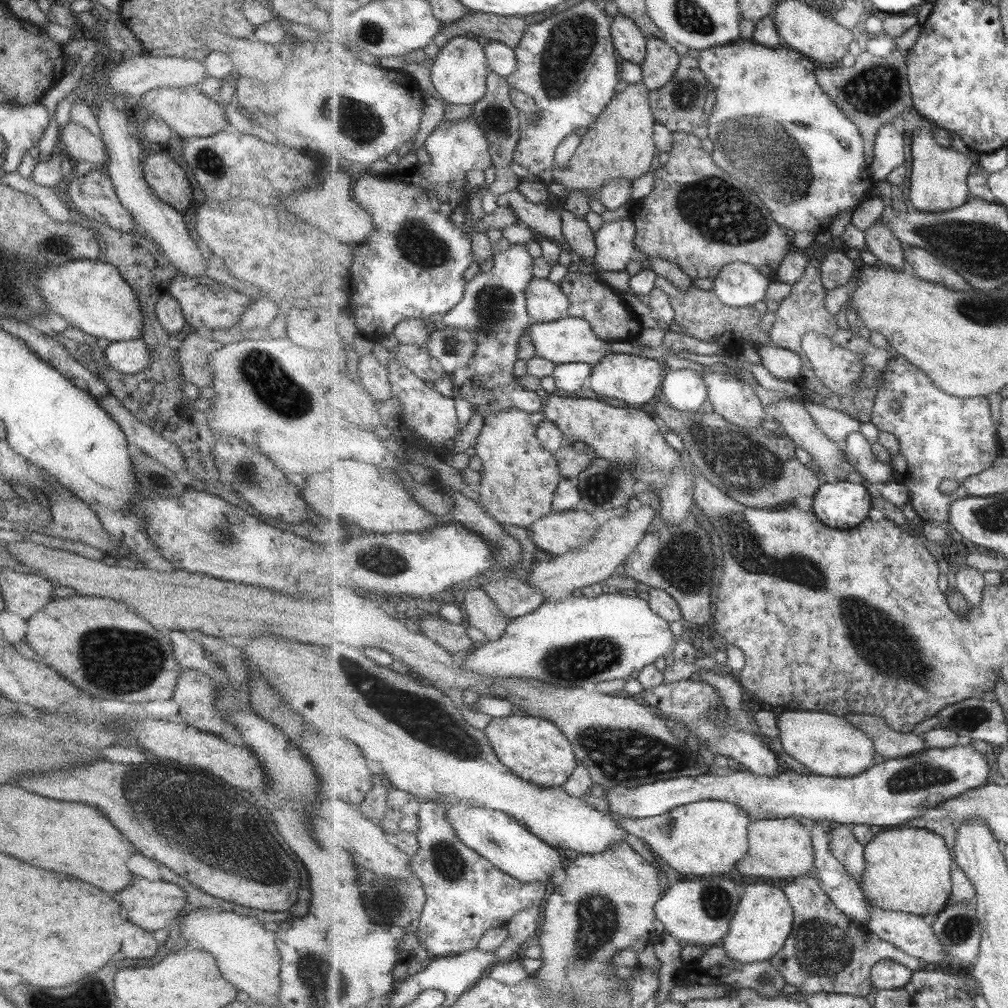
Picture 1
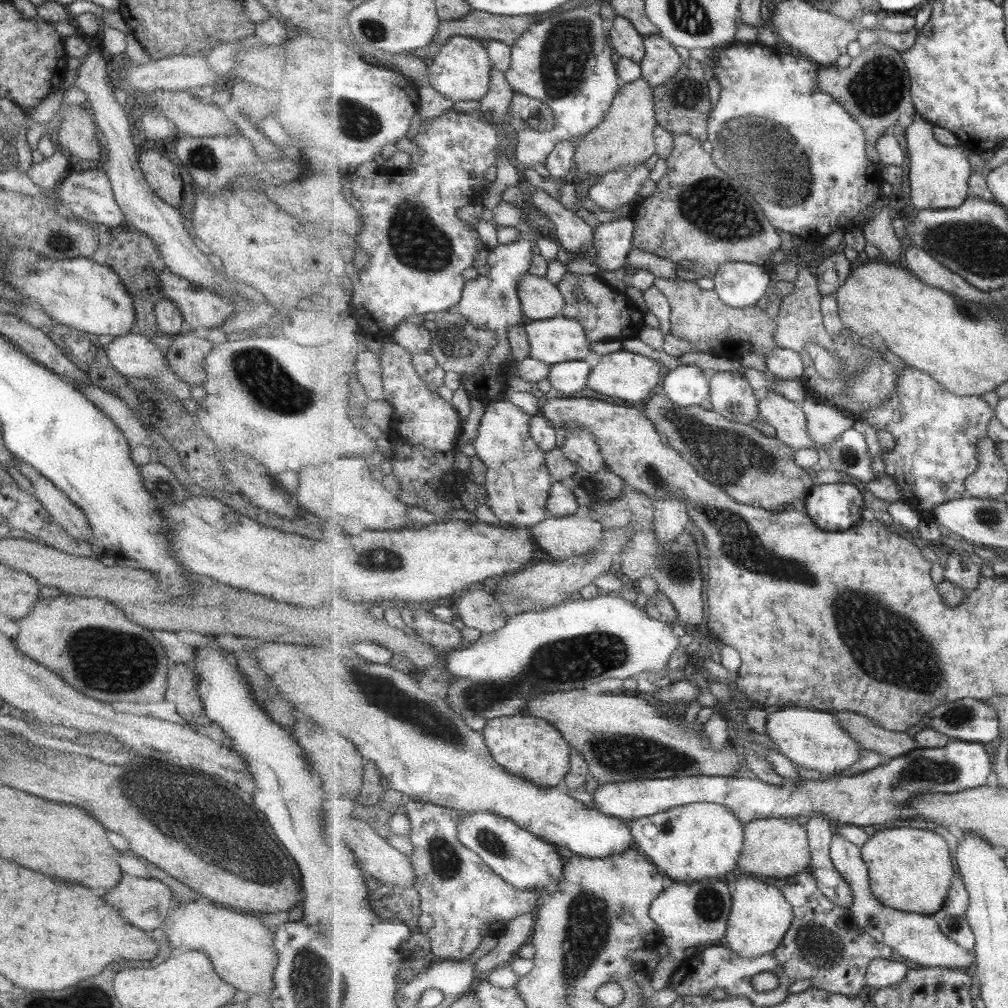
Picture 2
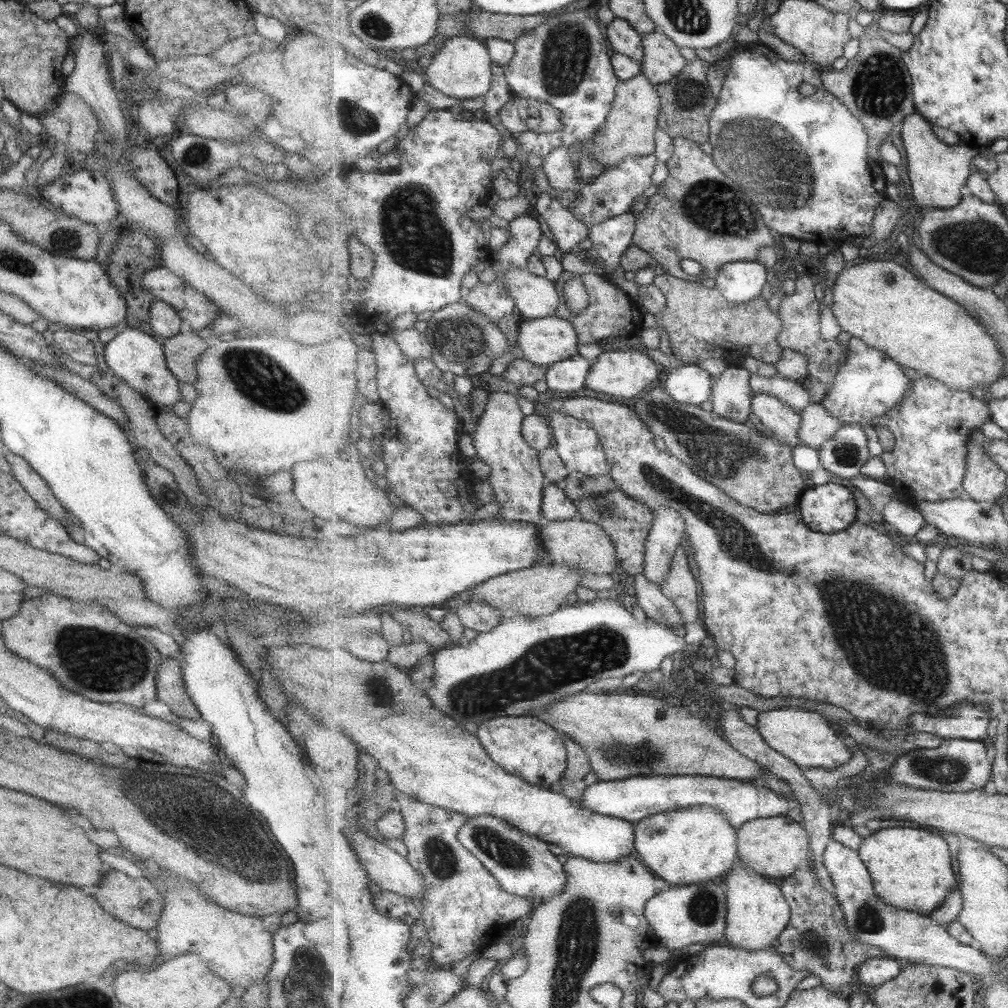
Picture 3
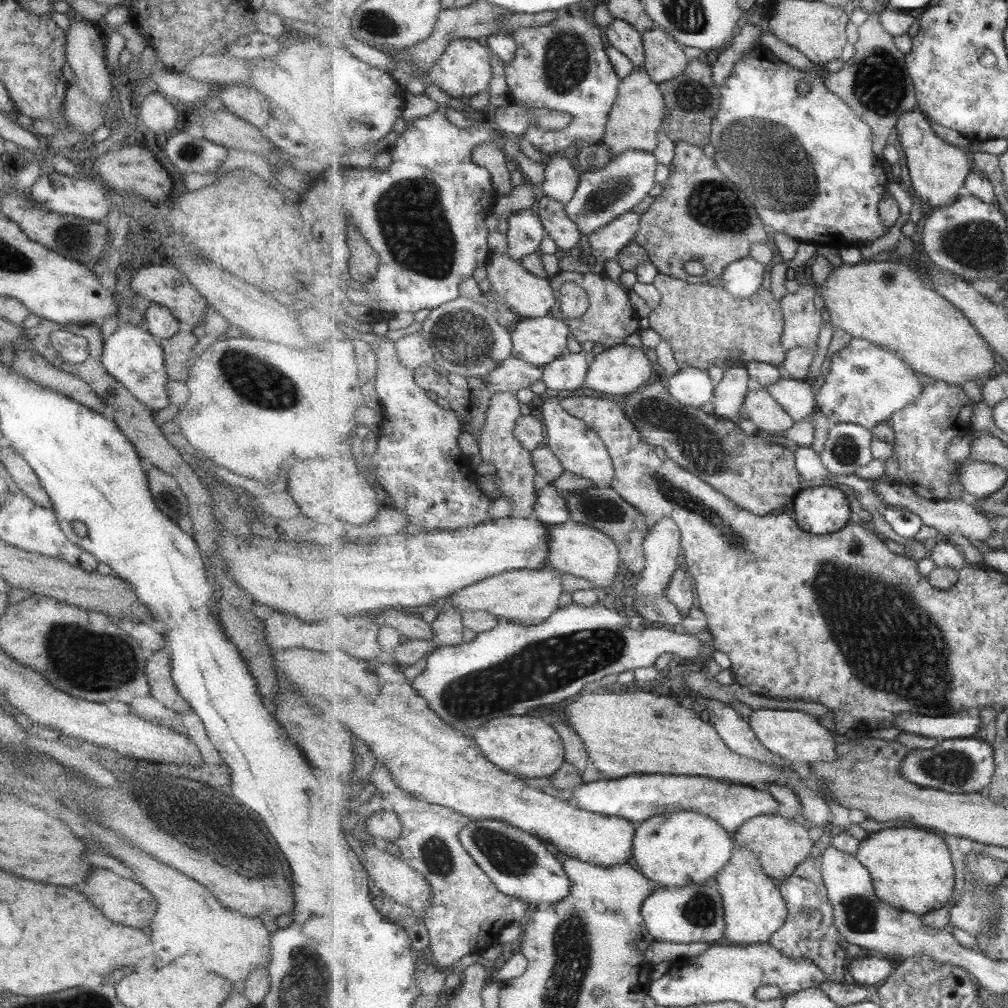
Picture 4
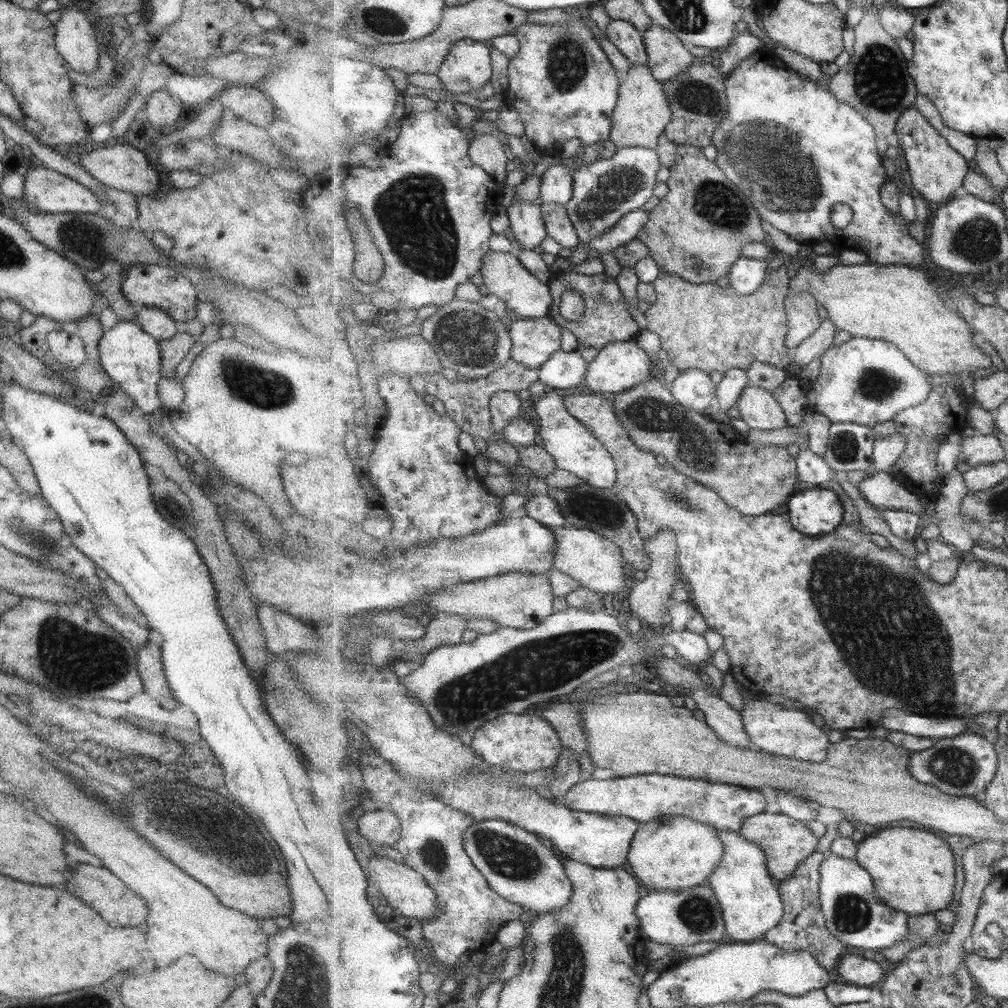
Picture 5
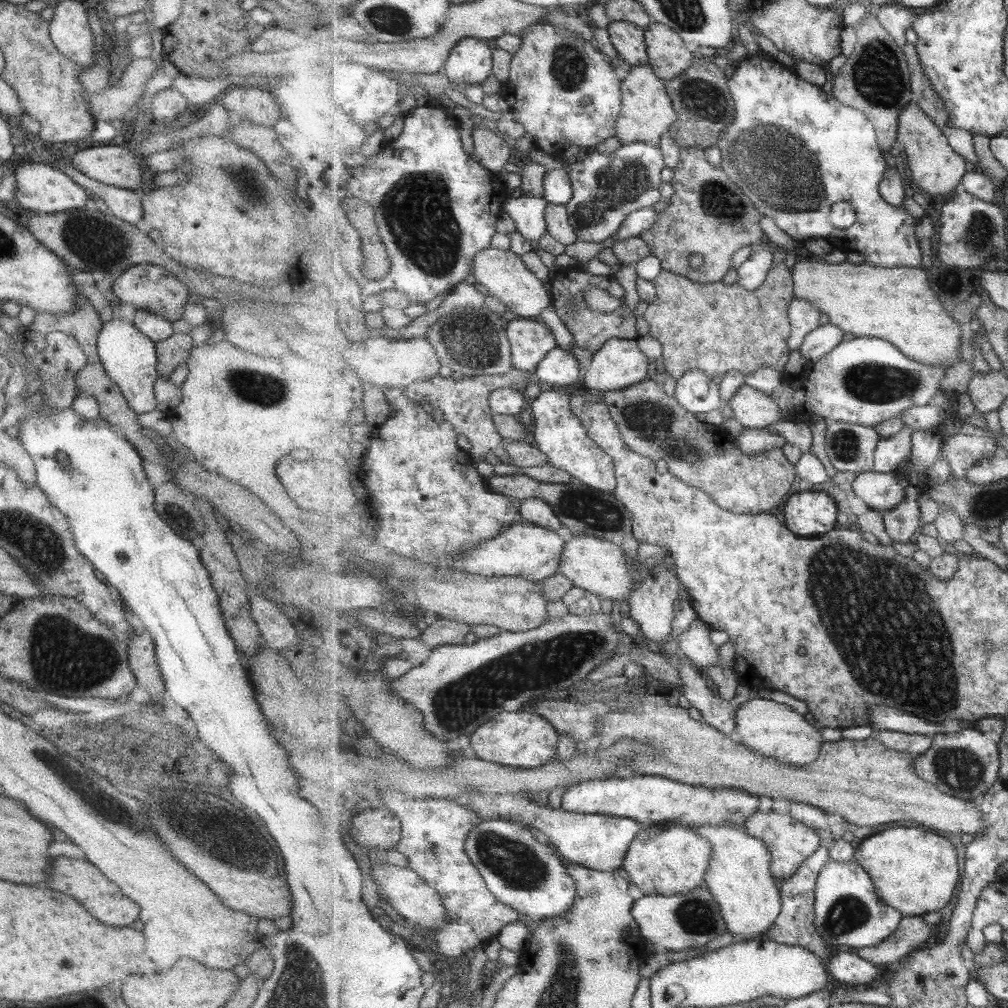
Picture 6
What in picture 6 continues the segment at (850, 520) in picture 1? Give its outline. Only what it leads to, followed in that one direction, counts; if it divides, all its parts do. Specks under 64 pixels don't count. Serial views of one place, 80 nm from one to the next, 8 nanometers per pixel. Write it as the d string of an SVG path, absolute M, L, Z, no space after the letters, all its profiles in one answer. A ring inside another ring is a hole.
M805 491L791 494L784 507L784 523L805 538L821 537L837 526L837 501L827 492Z

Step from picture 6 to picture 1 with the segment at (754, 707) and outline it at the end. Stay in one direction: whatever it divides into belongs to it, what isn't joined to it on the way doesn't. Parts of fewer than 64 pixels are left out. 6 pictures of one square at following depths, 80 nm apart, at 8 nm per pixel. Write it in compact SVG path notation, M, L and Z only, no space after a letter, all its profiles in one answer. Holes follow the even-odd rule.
M779 711L777 726L779 727L779 738L780 742L783 744L783 748L787 755L791 756L793 759L803 764L812 774L827 776L827 777L850 777L857 776L862 772L865 772L869 767L873 766L873 755L876 752L873 741L865 734L862 730L855 728L846 717L841 717L839 715L817 712L817 711Z

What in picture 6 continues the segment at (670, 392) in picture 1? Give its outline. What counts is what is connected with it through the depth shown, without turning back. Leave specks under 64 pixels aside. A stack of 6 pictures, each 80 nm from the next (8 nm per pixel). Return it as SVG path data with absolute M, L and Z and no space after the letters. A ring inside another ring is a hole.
M699 369L689 371L677 381L674 396L689 411L721 411L729 406L722 396L720 384L713 382L706 372Z

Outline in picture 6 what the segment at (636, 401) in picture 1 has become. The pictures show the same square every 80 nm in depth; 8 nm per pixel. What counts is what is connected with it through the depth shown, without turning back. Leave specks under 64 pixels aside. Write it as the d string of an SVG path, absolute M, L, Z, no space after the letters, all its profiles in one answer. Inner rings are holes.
M612 338L593 355L588 363L589 371L584 376L585 386L598 390L600 393L629 388L638 382L648 380L651 361L641 350L638 339Z

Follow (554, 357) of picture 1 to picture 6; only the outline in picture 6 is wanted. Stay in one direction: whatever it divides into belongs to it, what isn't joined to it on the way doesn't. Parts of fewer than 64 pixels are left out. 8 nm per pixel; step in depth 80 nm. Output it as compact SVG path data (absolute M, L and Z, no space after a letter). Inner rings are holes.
M510 316L506 318L506 325L513 366L517 370L535 372L547 353L557 347L553 332L539 319Z

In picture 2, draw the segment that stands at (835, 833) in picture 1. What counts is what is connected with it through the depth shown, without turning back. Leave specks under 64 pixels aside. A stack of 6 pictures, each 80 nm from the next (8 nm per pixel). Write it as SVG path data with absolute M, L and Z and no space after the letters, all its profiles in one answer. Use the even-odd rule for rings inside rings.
M836 833L830 846L830 855L833 864L842 874L842 877L851 887L853 902L850 906L854 923L860 932L870 934L877 942L883 942L905 960L916 963L920 967L946 967L974 969L977 961L976 951L968 951L959 946L952 938L949 938L940 927L940 919L934 915L924 915L916 912L903 912L897 909L883 906L884 903L877 900L870 881L868 863L864 861L861 847L849 842L847 838Z

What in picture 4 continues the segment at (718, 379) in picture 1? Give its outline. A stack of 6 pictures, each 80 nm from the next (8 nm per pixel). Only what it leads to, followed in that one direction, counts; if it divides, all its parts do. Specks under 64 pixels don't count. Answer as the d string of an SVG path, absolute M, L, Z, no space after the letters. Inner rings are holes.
M733 367L724 371L723 378L716 385L713 401L715 414L739 422L739 412L744 408L747 393L752 389L753 383L746 367Z

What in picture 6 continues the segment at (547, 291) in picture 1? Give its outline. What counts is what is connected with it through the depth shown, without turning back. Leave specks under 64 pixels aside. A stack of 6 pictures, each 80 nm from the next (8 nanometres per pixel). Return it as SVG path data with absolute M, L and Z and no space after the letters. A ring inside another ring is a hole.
M488 248L476 254L473 275L477 282L488 289L488 293L499 298L509 307L512 316L525 319L538 319L539 314L553 304L551 292L545 290L543 281L532 271L528 270L520 255L509 250Z

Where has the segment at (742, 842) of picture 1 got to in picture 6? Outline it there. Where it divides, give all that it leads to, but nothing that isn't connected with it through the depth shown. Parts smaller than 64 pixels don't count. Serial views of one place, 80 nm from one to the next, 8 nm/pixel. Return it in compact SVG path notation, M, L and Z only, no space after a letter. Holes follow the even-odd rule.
M680 823L651 825L637 835L621 870L644 896L687 894L705 885L714 853L712 842L696 833L696 827Z

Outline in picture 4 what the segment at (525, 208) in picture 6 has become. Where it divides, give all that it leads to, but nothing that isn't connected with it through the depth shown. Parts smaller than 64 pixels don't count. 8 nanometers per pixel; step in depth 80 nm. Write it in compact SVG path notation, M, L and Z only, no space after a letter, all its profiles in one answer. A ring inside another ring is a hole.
M519 209L507 221L509 224L507 255L518 261L525 255L537 252L545 237L550 236L544 227L540 214L535 214L533 209Z

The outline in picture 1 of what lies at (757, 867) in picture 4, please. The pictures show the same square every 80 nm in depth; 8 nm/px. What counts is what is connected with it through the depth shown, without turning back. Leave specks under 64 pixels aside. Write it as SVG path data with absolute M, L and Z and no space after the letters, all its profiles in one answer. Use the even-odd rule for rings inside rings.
M744 884L745 894L739 902L736 915L730 922L731 926L724 938L723 947L727 956L741 962L753 964L771 960L779 954L785 941L790 937L795 924L794 906L788 898L785 889L779 889L767 884Z

